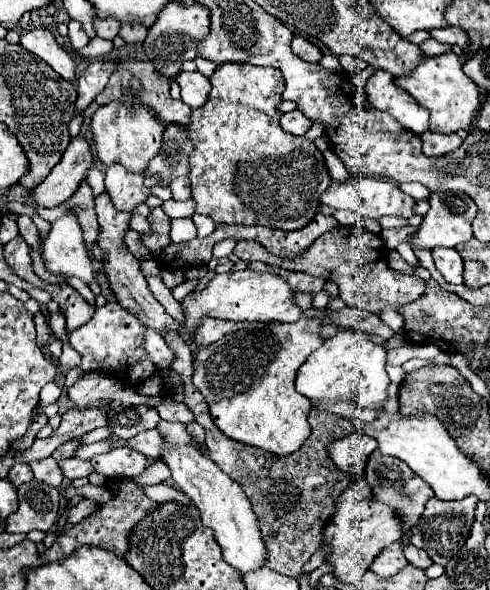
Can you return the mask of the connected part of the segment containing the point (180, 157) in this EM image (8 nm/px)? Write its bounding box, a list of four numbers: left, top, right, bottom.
[148,123,192,201]

